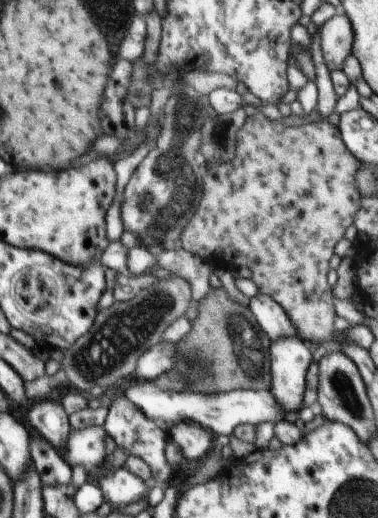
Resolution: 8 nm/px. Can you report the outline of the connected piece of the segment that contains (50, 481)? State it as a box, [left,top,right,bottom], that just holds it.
[30,426,72,486]

